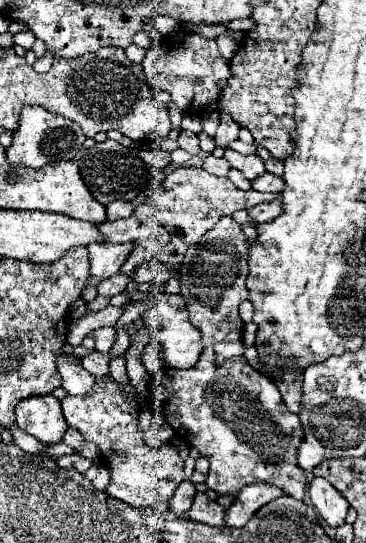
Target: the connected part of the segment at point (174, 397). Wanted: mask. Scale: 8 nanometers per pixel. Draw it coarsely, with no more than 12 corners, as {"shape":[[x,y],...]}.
{"shape":[[212,347],[158,377],[156,409],[208,487],[304,499],[304,437],[274,381]]}

